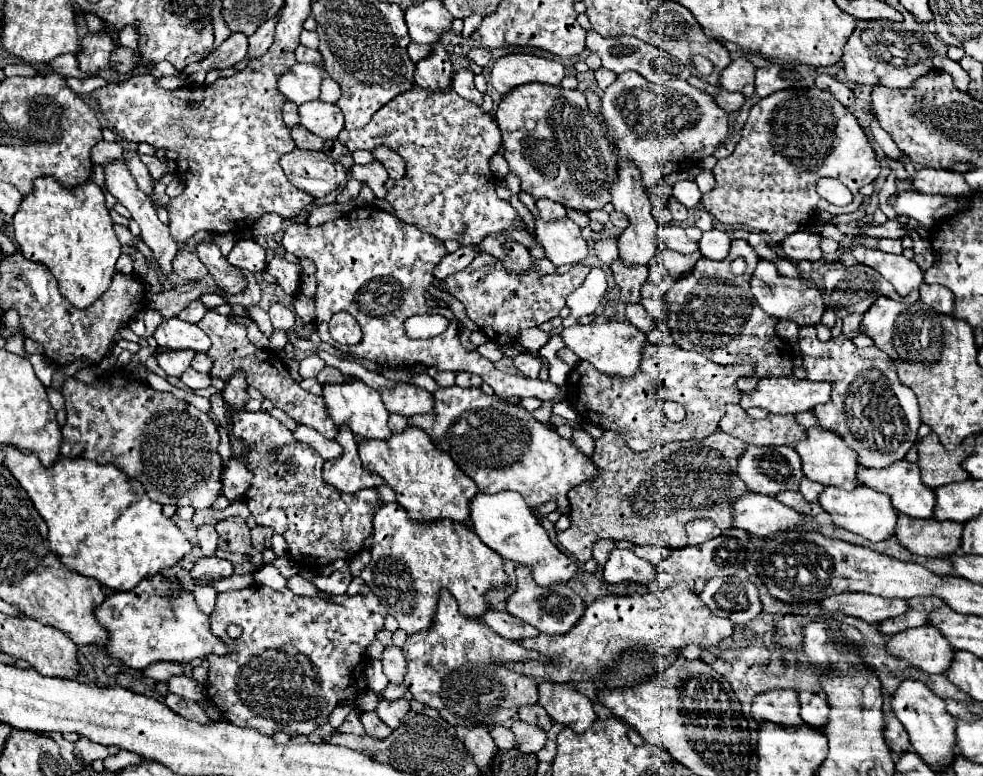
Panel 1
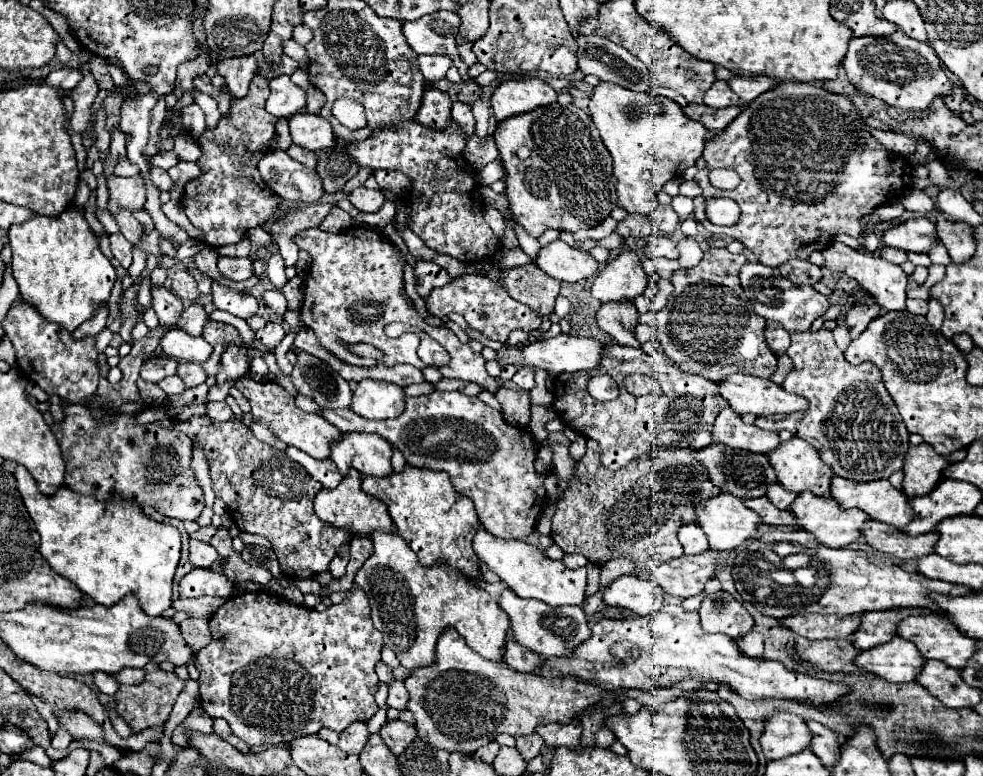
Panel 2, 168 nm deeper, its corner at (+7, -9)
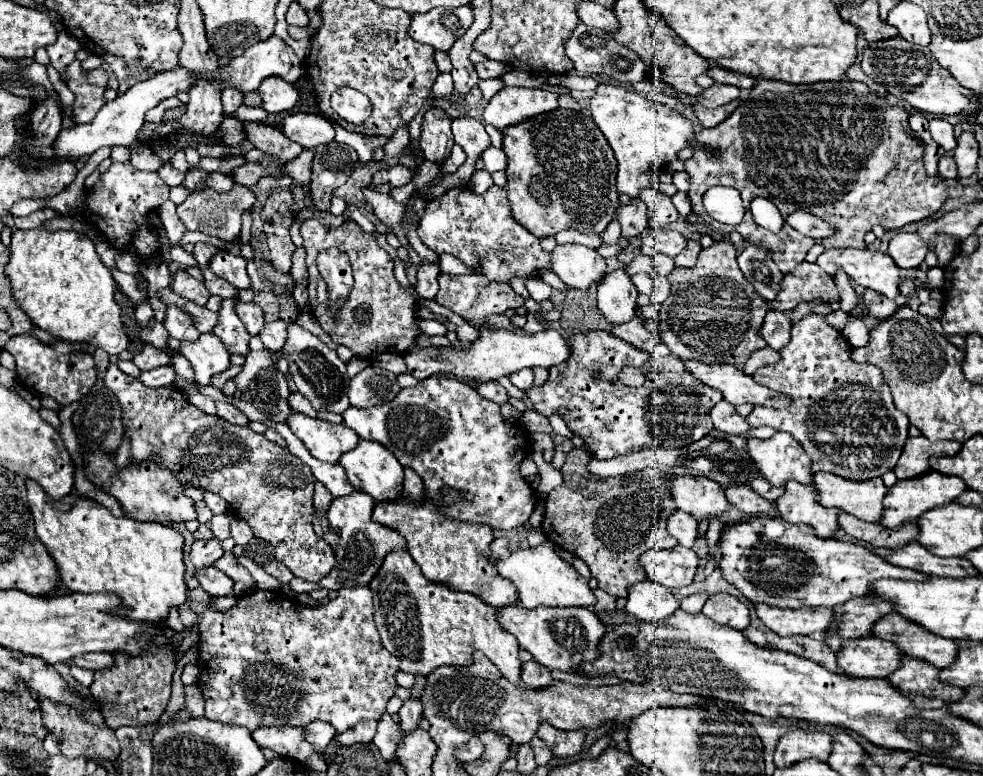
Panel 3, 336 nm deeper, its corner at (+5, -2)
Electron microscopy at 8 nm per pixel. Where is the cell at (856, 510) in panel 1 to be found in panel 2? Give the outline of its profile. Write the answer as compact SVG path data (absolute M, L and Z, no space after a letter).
M800 492L788 510L798 518L798 526L802 530L814 534L822 546L830 546L830 548L846 548L848 544L860 540L862 536L858 534L858 530L862 528L864 522L868 522L862 510L842 510L832 498L814 496L810 492Z

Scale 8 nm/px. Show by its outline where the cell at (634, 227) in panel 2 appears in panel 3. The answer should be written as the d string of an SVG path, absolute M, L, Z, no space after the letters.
M632 199L630 205L620 205L616 219L622 225L622 237L630 239L648 229L648 213L640 199Z

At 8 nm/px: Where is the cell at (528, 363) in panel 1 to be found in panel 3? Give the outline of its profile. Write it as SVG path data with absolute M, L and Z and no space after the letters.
M524 369L524 371L516 371L510 375L510 381L522 389L522 391L528 391L532 387L532 381L534 381L534 371L532 369Z

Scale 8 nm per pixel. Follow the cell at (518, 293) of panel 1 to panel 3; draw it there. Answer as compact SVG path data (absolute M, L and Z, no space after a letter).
M440 273L438 277L440 291L436 295L436 301L450 311L458 313L464 321L468 321L472 327L480 329L490 317L504 313L508 309L518 309L524 305L524 297L520 297L508 283L492 283L490 279L484 279L484 275L446 275Z

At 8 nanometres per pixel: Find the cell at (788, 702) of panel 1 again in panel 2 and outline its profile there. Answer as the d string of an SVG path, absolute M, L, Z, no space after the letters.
M776 712L770 722L766 722L760 744L768 760L780 760L810 748L810 740L812 732L802 718L798 718L796 714Z

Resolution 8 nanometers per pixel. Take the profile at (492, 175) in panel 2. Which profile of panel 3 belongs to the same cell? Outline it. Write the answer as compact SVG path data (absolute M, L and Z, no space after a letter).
M488 147L484 153L482 153L482 159L484 159L484 165L486 165L486 171L494 173L494 171L500 171L506 167L506 155L502 149L496 149L496 147Z

